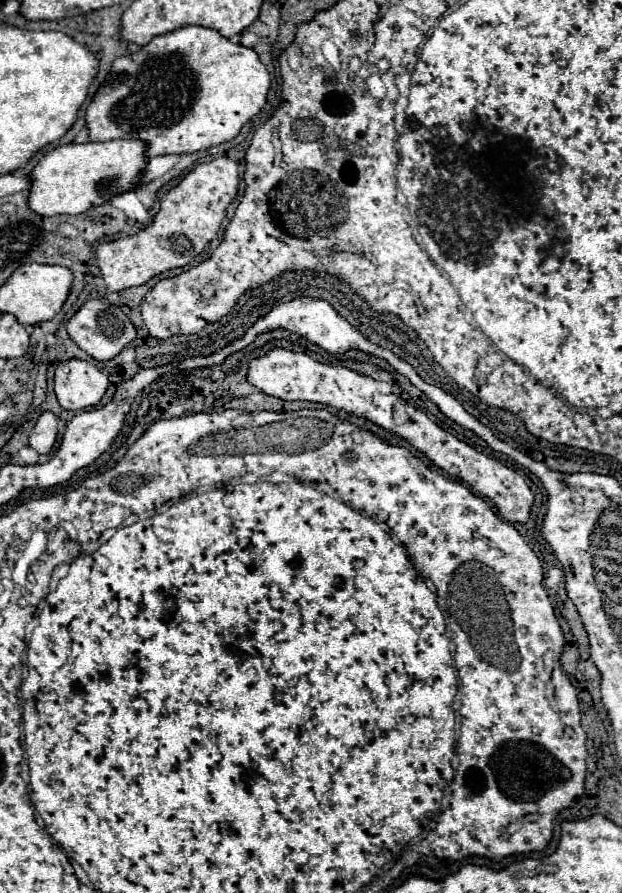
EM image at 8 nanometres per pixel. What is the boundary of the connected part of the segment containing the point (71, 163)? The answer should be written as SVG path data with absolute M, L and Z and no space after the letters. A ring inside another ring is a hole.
M115 139L103 143L59 145L45 153L29 173L29 209L37 215L79 215L89 207L103 205L111 197L137 185L145 169L145 143L139 139Z

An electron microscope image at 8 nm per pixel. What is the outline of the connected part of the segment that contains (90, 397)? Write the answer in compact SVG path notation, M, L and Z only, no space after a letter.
M71 359L57 365L55 395L63 409L79 411L97 405L109 385L107 375L89 361Z

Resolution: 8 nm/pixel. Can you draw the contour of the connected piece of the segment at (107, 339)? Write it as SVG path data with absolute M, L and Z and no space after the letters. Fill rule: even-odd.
M91 299L87 301L67 323L67 333L69 337L83 349L87 351L93 359L97 361L107 361L113 359L125 345L129 345L135 339L135 327L131 319L123 313L121 307L115 307L107 301Z

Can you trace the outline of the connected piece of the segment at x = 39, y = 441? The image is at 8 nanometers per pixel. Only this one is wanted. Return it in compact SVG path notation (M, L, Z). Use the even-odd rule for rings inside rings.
M51 411L41 413L39 421L35 423L31 435L29 435L29 445L37 453L49 453L57 437L57 417Z

